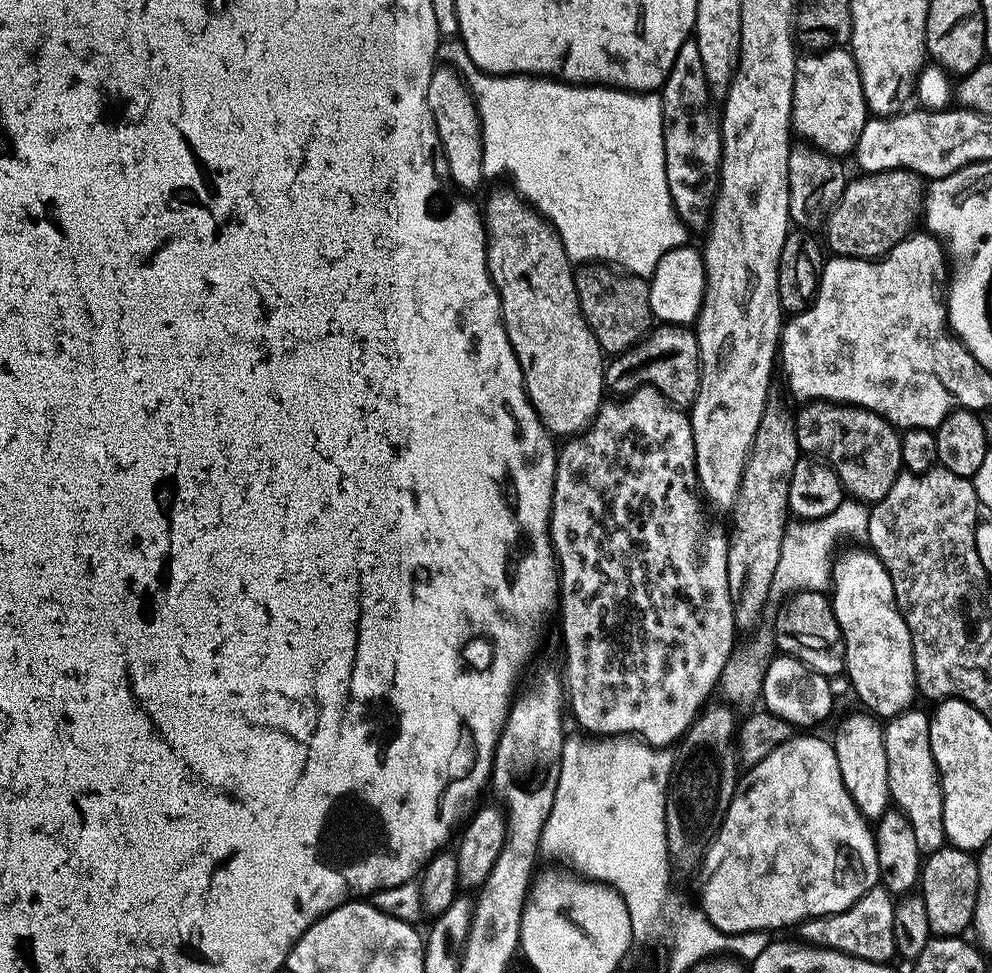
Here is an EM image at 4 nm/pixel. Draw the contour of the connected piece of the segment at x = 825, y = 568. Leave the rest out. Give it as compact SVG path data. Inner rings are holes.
M851 498L845 499L828 516L821 520L806 520L789 523L782 538L782 554L776 571L779 583L789 584L792 590L824 590L829 587L832 571L832 546L836 536L854 535L863 537L868 530L869 509Z

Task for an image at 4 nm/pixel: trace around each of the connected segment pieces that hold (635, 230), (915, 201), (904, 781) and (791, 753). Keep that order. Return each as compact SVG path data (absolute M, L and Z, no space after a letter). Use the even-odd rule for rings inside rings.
M457 47L451 63L455 71L459 72L468 91L472 94L472 101L480 115L480 133L482 134L482 162L485 177L509 176L511 187L528 204L532 206L551 225L569 260L573 262L603 262L608 266L615 266L625 273L634 276L651 277L658 266L658 262L670 250L681 247L689 232L684 223L676 216L676 209L672 207L670 190L666 182L666 158L664 157L664 119L659 95L641 94L621 90L611 86L581 86L571 82L561 82L556 78L541 78L535 74L517 74L515 76L493 76L490 72L483 72L470 58L464 47Z
M895 168L889 172L869 172L867 174L857 175L857 177L857 180L855 180L855 178L849 179L848 185L844 188L844 193L840 195L839 202L837 202L834 207L832 207L831 212L828 213L822 225L825 240L823 240L823 243L826 245L826 248L826 243L828 243L829 253L831 253L832 256L853 256L855 260L874 260L881 256L885 256L897 242L904 239L905 236L913 231L912 223L915 222L916 215L918 215L918 217L921 215L922 207L925 205L926 184L921 177L916 175L916 173L908 172L905 168Z
M916 706L897 713L883 725L886 746L886 770L888 771L888 795L891 803L908 819L914 828L921 854L937 852L945 847L942 822L942 786L940 771L934 762L934 750L930 750L930 716L919 712Z
M796 734L787 740L774 754L766 754L762 762L751 765L748 772L739 777L736 794L733 796L730 806L726 810L720 827L716 829L710 843L705 847L702 857L702 869L704 868L704 881L700 884L700 901L698 907L706 914L706 918L719 932L735 934L737 932L768 932L772 928L788 928L799 925L801 922L813 916L832 916L850 907L868 889L877 887L880 879L880 867L878 866L878 854L876 853L876 838L869 821L854 806L854 798L846 790L846 782L842 782L842 770L838 770L838 758L834 754L831 743L820 736L808 736L812 734Z

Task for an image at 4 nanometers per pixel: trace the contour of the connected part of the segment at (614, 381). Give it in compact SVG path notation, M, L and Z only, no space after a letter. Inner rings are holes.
M661 323L653 327L635 347L607 361L604 370L605 389L618 387L620 380L628 380L629 389L632 390L641 386L657 388L670 405L680 410L687 409L696 401L700 389L700 351L695 331L678 324Z

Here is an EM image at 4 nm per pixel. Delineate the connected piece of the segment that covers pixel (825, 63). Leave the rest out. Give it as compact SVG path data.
M833 46L823 50L812 50L809 56L801 55L796 62L794 94L792 95L792 126L795 135L820 148L828 155L843 157L843 152L855 149L866 122L870 119L868 103L862 90L862 78L851 51L844 46Z

